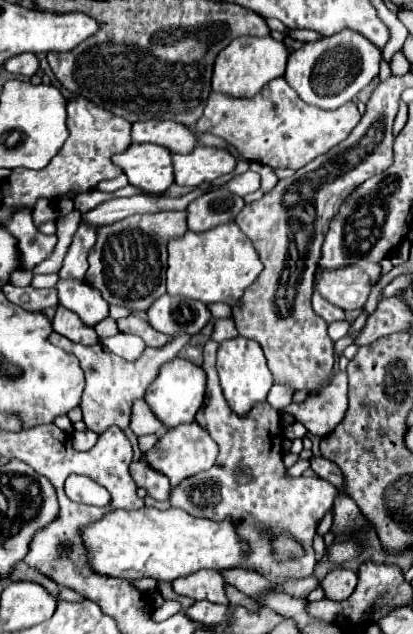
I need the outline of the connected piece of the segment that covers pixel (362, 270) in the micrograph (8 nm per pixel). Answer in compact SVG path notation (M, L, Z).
M385 257L380 264L373 262L357 262L347 268L335 272L323 272L317 280L319 294L327 296L327 300L343 310L363 308L371 288L379 282L382 275L392 270L390 257Z

